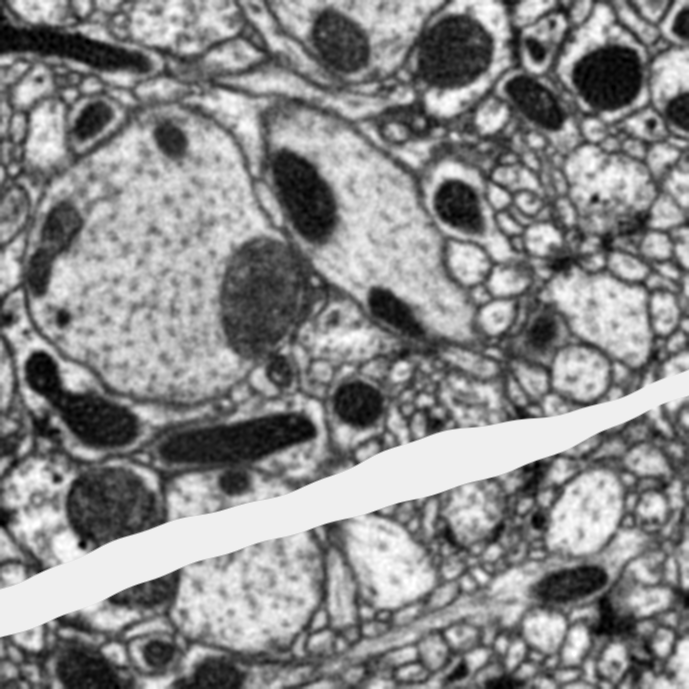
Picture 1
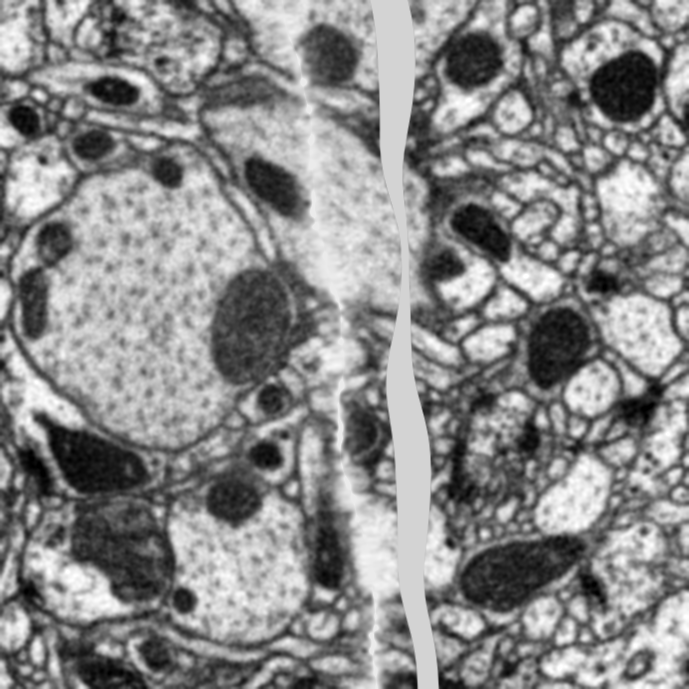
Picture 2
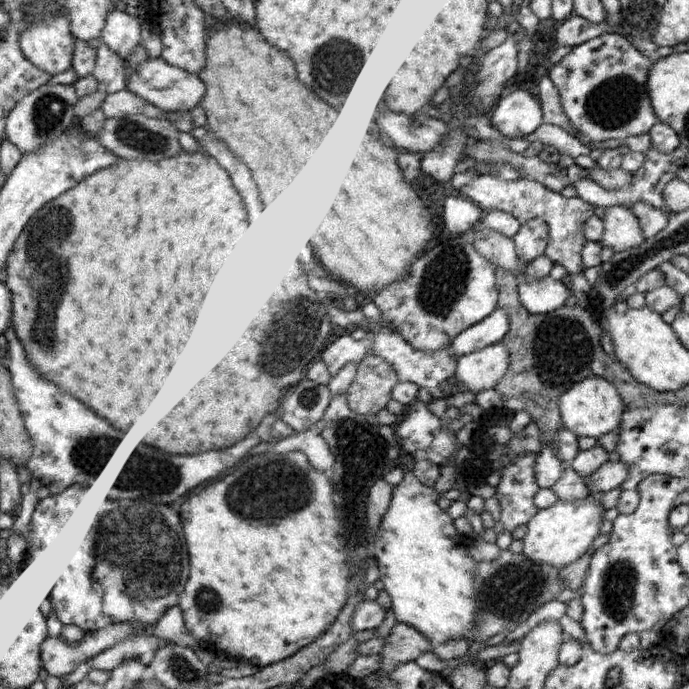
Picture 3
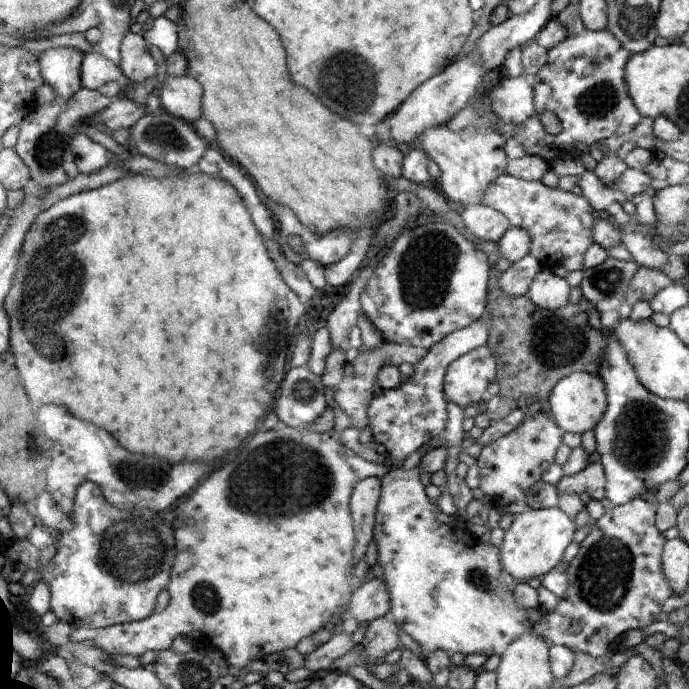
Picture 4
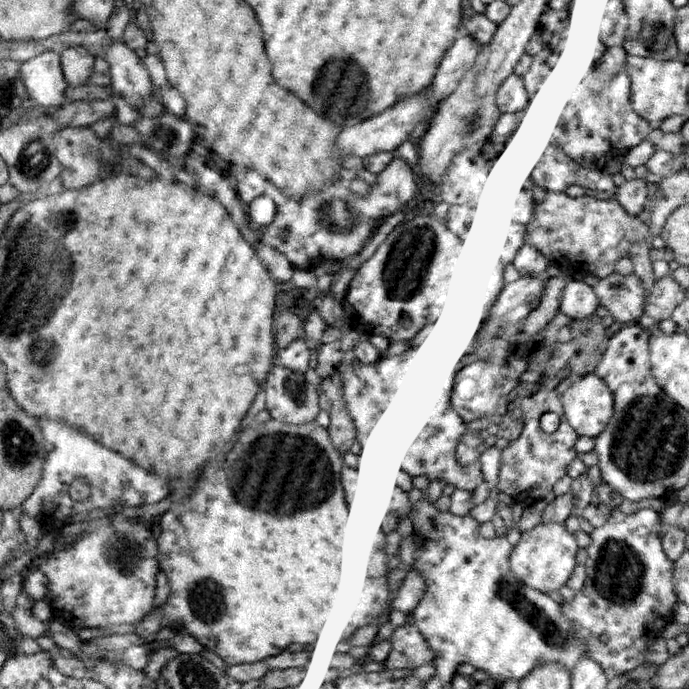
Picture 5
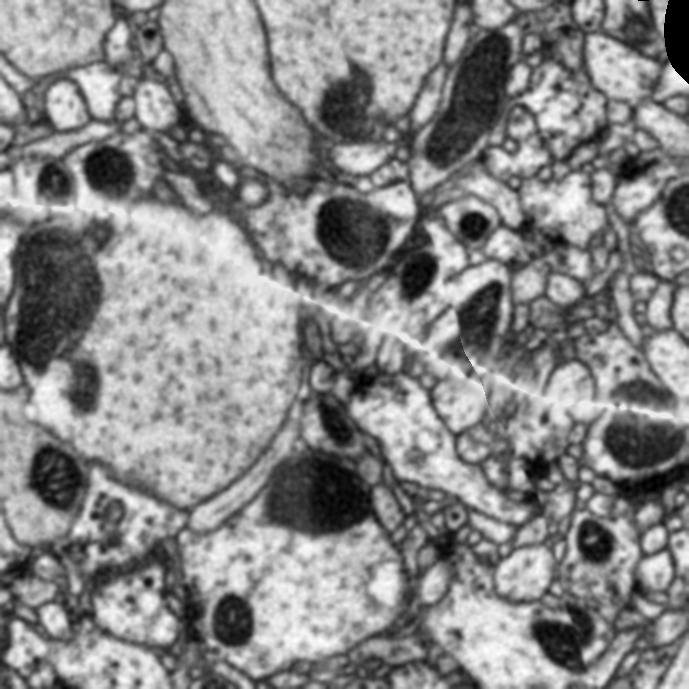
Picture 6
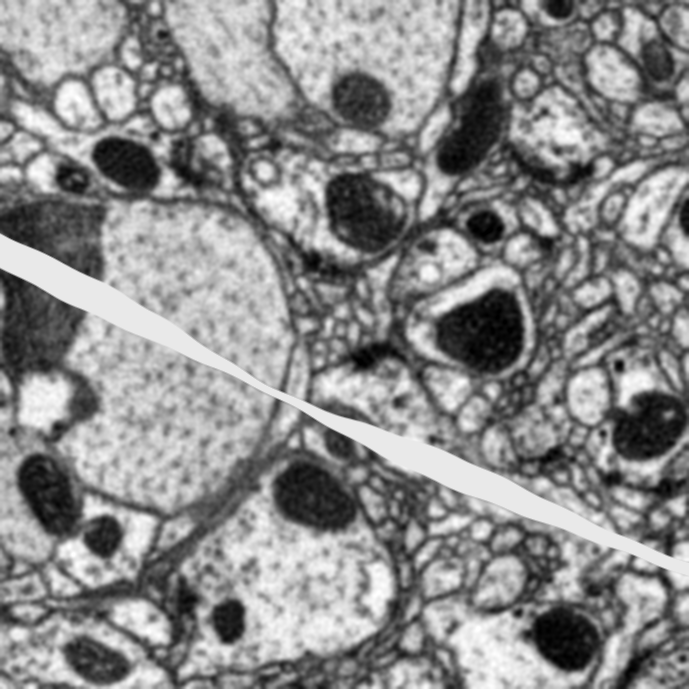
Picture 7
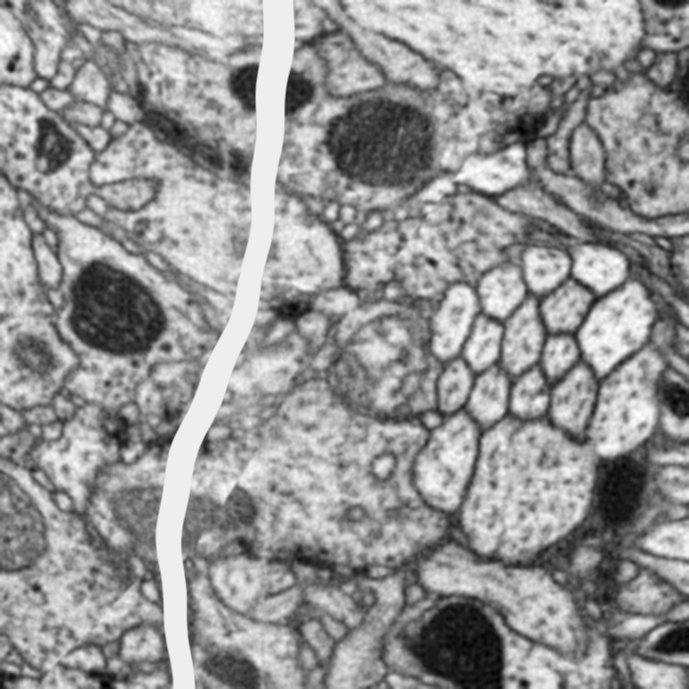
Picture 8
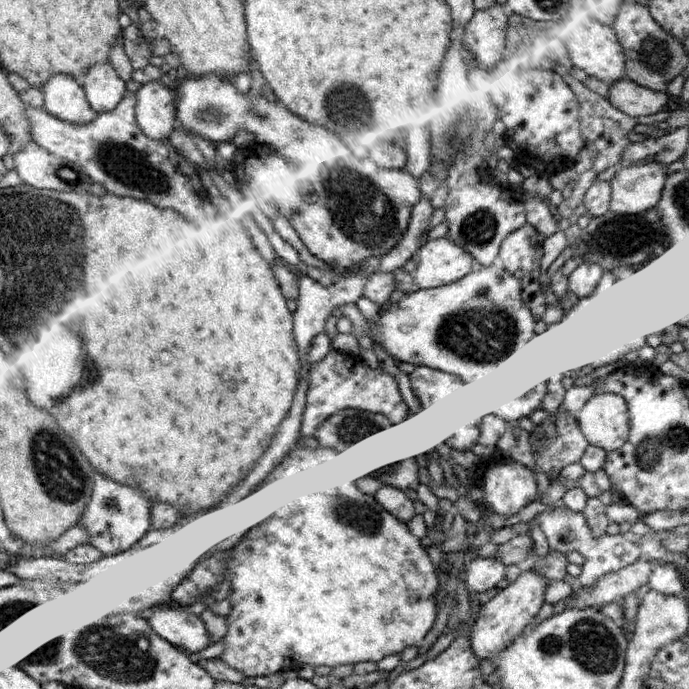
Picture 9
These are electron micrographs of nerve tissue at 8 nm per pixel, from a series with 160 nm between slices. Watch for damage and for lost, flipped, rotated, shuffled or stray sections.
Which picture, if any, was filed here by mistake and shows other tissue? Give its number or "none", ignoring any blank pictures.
8

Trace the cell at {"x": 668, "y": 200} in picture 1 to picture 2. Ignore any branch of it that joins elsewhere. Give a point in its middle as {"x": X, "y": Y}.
{"x": 688, "y": 181}

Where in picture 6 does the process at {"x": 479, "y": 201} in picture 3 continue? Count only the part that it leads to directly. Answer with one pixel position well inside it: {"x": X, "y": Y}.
{"x": 563, "y": 209}

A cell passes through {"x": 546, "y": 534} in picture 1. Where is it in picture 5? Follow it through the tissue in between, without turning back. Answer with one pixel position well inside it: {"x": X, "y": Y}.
{"x": 545, "y": 558}

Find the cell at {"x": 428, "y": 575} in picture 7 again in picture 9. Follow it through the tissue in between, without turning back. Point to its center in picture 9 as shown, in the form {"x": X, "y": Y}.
{"x": 482, "y": 575}

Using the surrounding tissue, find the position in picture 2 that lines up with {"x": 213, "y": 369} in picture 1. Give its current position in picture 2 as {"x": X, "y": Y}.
{"x": 199, "y": 392}

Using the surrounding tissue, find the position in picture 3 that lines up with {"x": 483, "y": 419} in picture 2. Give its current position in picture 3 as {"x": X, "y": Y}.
{"x": 478, "y": 431}

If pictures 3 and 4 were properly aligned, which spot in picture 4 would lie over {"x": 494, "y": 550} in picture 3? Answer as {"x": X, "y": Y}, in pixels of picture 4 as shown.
{"x": 484, "y": 544}

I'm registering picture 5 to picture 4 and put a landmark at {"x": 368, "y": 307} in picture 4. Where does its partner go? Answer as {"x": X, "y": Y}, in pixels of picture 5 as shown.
{"x": 351, "y": 301}

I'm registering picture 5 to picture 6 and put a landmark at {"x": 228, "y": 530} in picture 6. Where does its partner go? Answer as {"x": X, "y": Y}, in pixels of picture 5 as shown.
{"x": 205, "y": 511}

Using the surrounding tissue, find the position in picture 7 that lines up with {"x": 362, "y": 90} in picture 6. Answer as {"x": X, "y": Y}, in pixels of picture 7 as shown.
{"x": 377, "y": 97}

